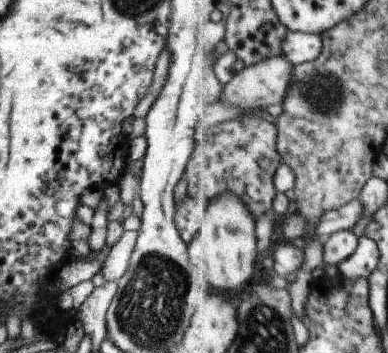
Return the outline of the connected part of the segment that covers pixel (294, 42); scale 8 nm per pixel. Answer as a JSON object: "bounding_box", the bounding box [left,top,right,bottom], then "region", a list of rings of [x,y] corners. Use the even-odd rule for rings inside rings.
{"bounding_box":[283,32,325,66],"region":[[[290,32],[284,41],[283,56],[295,66],[316,61],[320,58],[325,47],[322,35],[302,32]]]}

